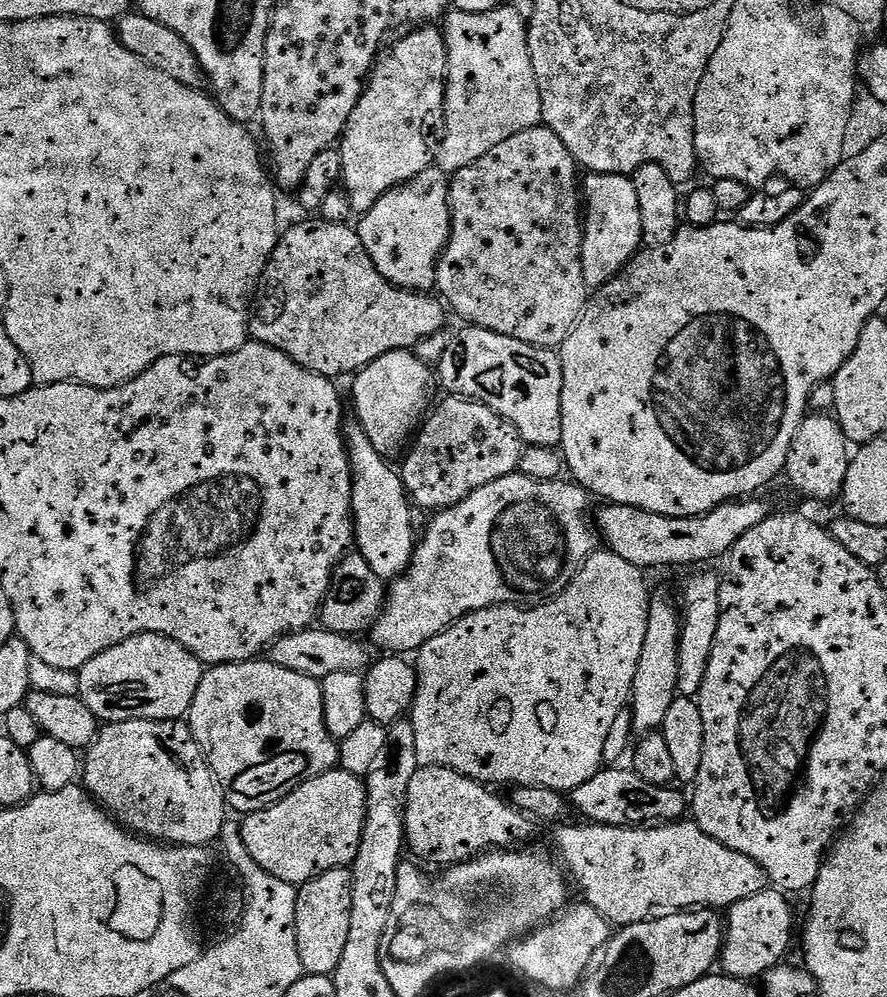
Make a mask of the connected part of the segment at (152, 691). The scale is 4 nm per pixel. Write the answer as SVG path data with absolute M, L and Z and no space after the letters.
M147 632L141 636L132 636L86 662L86 666L79 671L79 697L100 722L117 724L127 720L178 720L187 717L191 710L194 694L205 671L205 665L201 664L197 656L190 654L190 650L170 638Z

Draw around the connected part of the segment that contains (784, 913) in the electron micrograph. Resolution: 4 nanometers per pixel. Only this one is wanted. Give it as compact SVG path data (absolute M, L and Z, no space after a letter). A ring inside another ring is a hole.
M765 890L750 898L738 901L726 912L726 931L722 949L722 968L727 975L737 980L751 981L752 976L763 977L765 972L776 967L785 959L788 947L792 944L792 908L788 905L789 897L779 890Z

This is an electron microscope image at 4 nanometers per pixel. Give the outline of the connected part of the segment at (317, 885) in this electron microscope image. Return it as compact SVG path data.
M335 868L299 885L296 893L296 917L294 934L298 942L298 958L302 958L305 973L310 976L332 976L338 962L342 962L342 950L346 950L346 937L350 935L350 902L352 901L352 874L348 868Z

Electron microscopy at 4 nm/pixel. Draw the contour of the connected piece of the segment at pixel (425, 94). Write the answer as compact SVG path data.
M416 26L401 40L390 44L375 61L364 93L338 141L342 187L356 214L370 211L378 198L422 174L422 170L433 167L440 139L444 136L448 47L443 31L436 26Z

